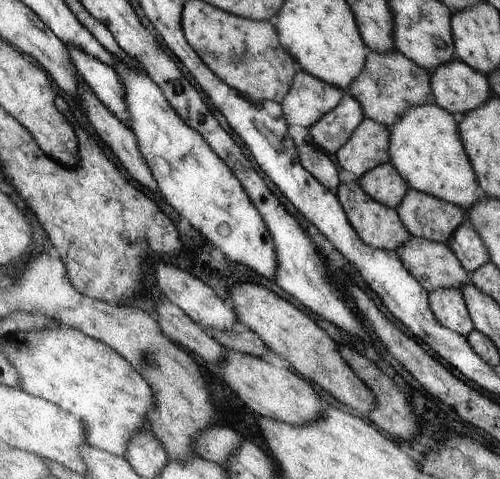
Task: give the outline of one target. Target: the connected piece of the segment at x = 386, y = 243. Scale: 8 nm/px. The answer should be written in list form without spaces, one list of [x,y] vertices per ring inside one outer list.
[[[341,181],[335,193],[343,204],[352,227],[356,229],[356,233],[368,245],[372,245],[373,248],[389,249],[391,251],[403,246],[411,239],[412,233],[408,231],[408,228],[405,228],[404,221],[400,219],[397,209],[373,200],[373,197],[361,188],[358,181],[349,183]]]

